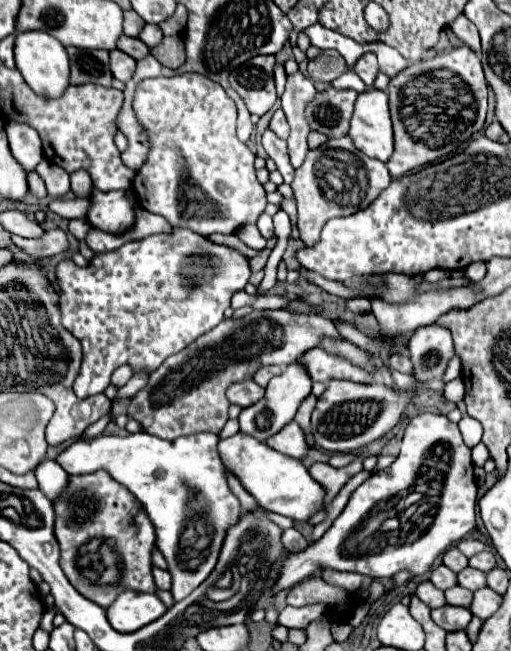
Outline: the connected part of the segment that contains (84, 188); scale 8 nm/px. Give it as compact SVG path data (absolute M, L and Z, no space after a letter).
M86 170L72 172L72 174L70 174L70 188L72 188L74 196L86 198L86 196L90 194L90 188L92 188L92 180L90 180L88 172L86 172Z

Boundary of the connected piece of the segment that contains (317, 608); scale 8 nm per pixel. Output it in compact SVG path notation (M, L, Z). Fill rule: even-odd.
M312 604L312 606L304 606L304 608L286 606L278 616L278 624L286 626L286 628L306 628L310 622L314 622L316 618L320 618L324 614L326 614L326 608L320 604Z

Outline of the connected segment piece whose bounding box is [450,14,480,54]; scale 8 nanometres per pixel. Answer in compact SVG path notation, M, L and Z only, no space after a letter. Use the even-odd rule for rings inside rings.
M460 14L458 20L454 20L454 22L450 24L450 30L452 30L464 44L468 44L468 46L478 54L478 48L480 48L478 30L476 30L476 26L474 26L464 14Z

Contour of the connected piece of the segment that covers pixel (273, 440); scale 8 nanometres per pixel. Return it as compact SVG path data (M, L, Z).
M296 422L286 424L280 432L270 436L266 440L266 444L286 456L292 456L292 458L302 458L308 454L308 444L306 444L304 432L302 432L302 428L298 428Z

